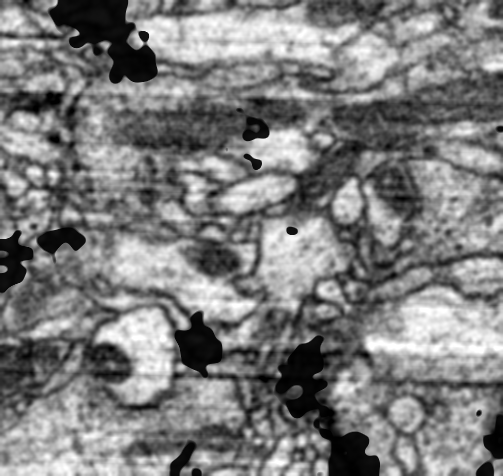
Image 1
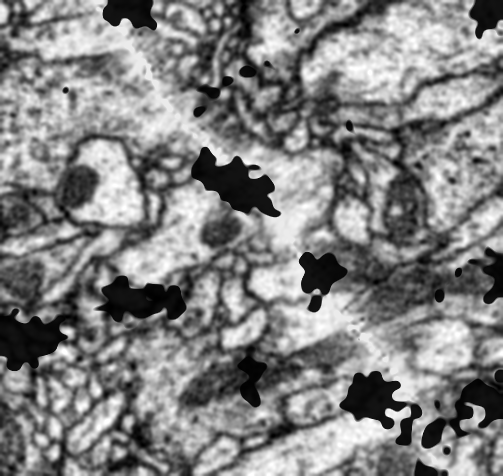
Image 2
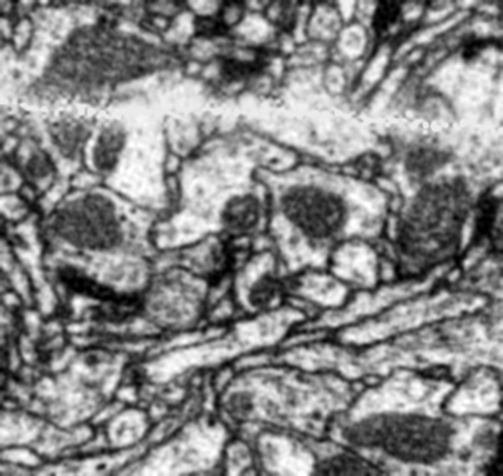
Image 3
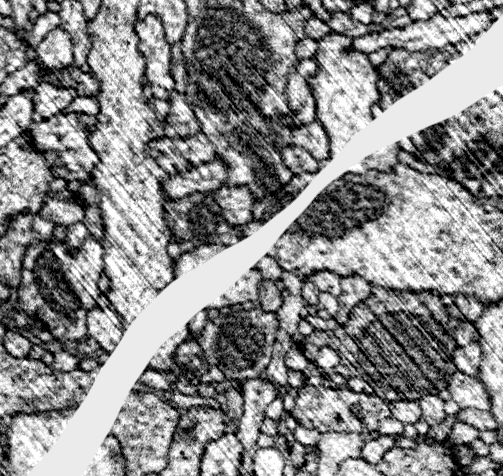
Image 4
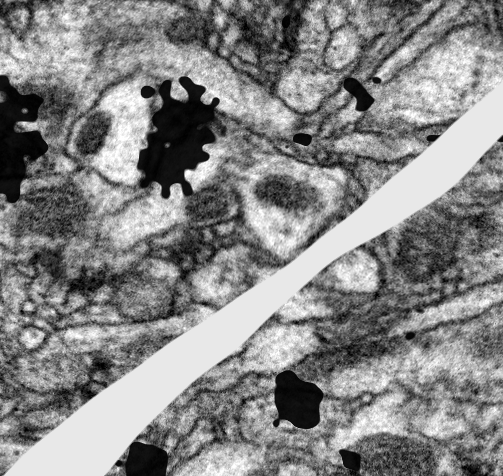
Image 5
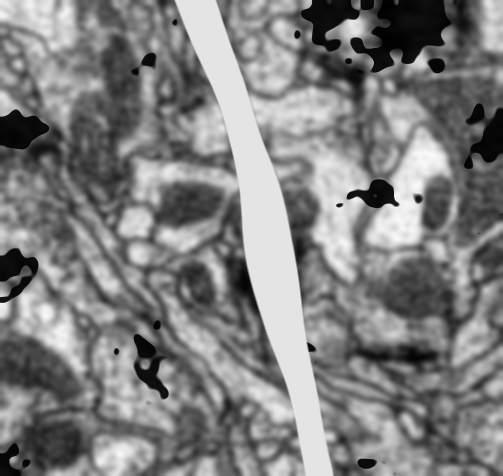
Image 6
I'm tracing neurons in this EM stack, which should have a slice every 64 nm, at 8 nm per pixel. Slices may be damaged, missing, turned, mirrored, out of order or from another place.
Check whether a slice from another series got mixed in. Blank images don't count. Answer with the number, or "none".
4

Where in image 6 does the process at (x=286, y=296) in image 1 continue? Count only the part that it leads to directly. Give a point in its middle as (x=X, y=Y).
(x=190, y=203)

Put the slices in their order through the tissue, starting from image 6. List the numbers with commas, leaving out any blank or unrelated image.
6, 3, 5, 2, 1

